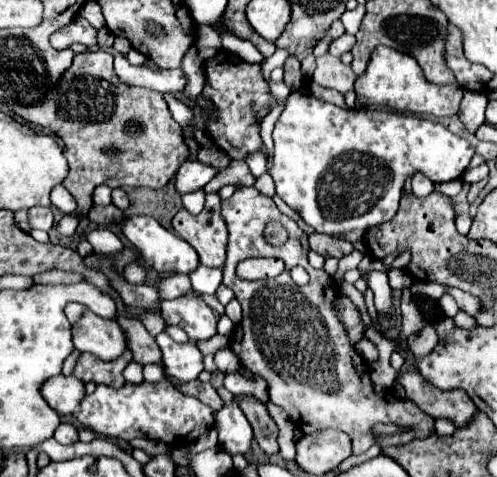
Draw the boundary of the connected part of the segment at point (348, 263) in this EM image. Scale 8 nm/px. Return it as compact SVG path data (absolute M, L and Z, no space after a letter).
M353 250L350 254L342 257L339 260L337 272L332 276L333 281L335 281L338 285L341 284L345 272L357 268L363 257L364 255L356 250Z

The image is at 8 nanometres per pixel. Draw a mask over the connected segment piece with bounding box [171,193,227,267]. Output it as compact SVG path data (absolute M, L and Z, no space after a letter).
M217 193L207 195L205 209L199 215L191 215L187 209L181 209L173 217L171 225L173 231L199 253L201 265L223 267L227 227L221 215L221 197Z

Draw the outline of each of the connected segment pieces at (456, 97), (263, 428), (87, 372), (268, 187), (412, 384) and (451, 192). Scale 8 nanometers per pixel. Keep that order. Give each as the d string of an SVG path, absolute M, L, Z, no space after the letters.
M377 47L371 55L369 67L365 75L355 81L355 109L363 109L369 105L385 105L399 113L415 113L415 115L435 115L435 117L453 117L459 111L459 103L463 97L463 89L459 85L433 85L423 77L417 61L405 53L393 51L391 47Z
M243 395L243 397L237 397L239 399L239 407L243 409L243 413L247 415L253 431L255 431L255 439L259 443L259 447L267 453L267 455L275 455L279 451L279 445L277 445L277 425L275 421L271 419L267 407L251 397L251 395Z
M83 353L81 359L77 361L73 375L81 379L83 383L95 381L95 383L103 383L109 387L121 387L125 383L123 369L129 361L131 361L131 355L121 355L121 359L105 363L105 361L99 361L97 357L85 357Z
M265 173L265 175L257 177L255 187L257 187L263 195L267 195L267 197L273 197L273 195L275 195L275 183L273 183L273 179L271 179L271 175L269 175L269 173Z
M401 373L399 383L405 387L407 399L421 411L433 419L449 419L457 429L469 425L479 411L465 391L441 391L419 373Z
M455 179L455 181L447 181L447 183L435 183L435 191L447 195L447 197L455 197L459 191L461 191L461 179Z

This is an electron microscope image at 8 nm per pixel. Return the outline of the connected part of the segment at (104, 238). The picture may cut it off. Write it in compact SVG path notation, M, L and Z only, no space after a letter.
M93 229L93 231L89 231L87 233L87 241L99 253L115 253L115 251L123 249L121 239L113 231L109 231L109 229Z

